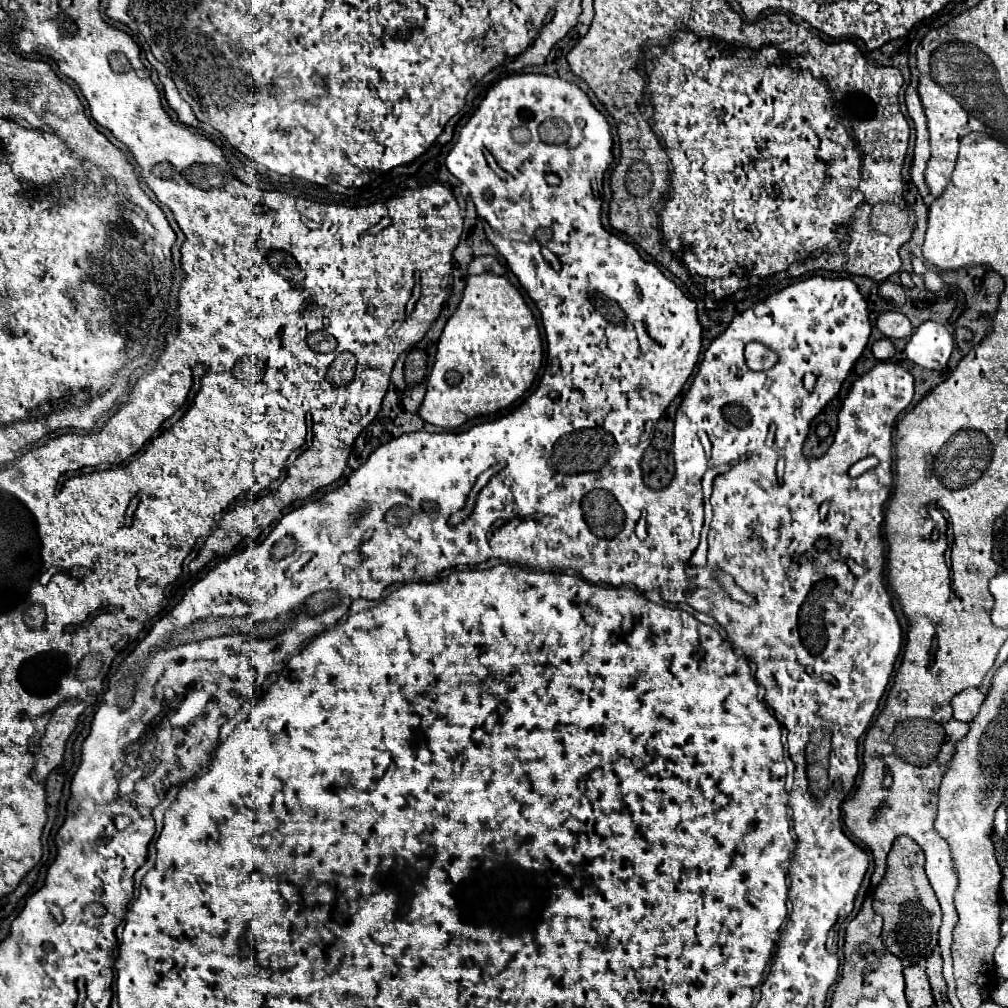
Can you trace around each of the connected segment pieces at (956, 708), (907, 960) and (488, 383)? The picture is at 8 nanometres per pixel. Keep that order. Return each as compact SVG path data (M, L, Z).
M969 687L961 693L957 693L953 699L951 699L951 707L953 707L953 715L957 721L965 721L969 723L977 713L979 713L979 707L983 703L983 695L975 689L975 687Z
M907 835L895 839L887 855L887 873L873 893L873 909L885 921L883 943L889 953L901 959L903 965L925 963L937 945L937 931L941 925L941 907L935 891L931 889L925 875L925 855L921 847Z
M501 275L469 277L463 299L437 343L435 365L419 415L431 425L455 429L477 415L507 409L529 391L541 361L541 335L523 295Z

